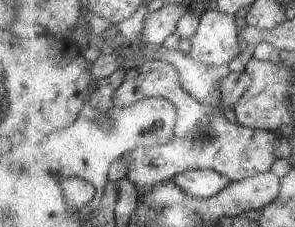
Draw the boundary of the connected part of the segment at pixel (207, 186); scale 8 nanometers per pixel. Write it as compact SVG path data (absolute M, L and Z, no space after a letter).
M189 169L178 174L173 181L195 198L209 199L229 188L233 182L213 169Z

